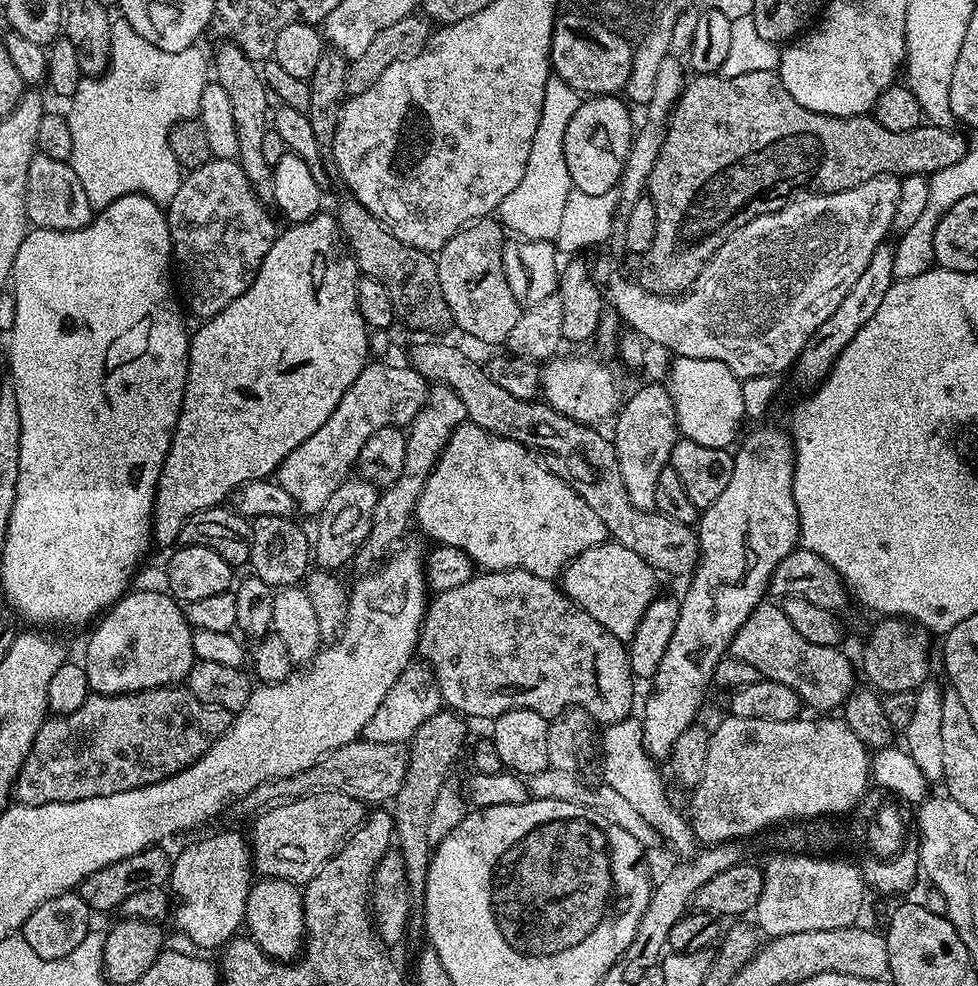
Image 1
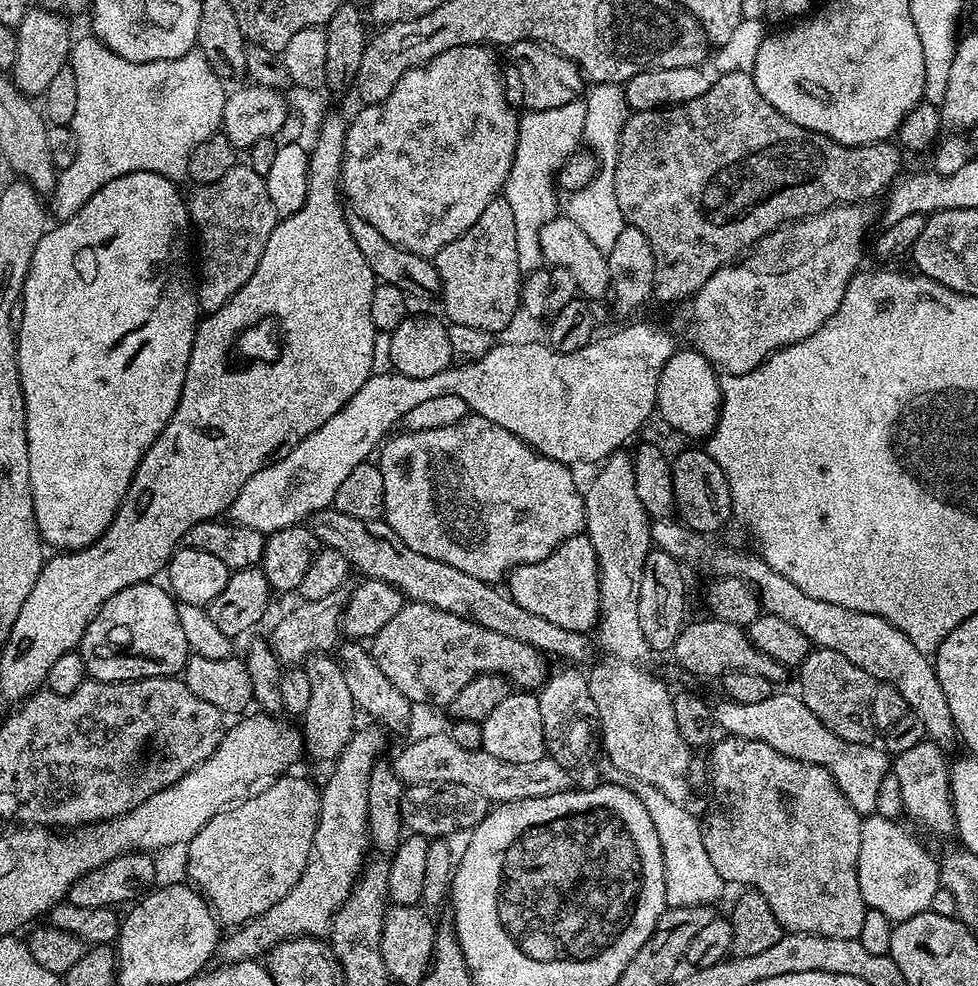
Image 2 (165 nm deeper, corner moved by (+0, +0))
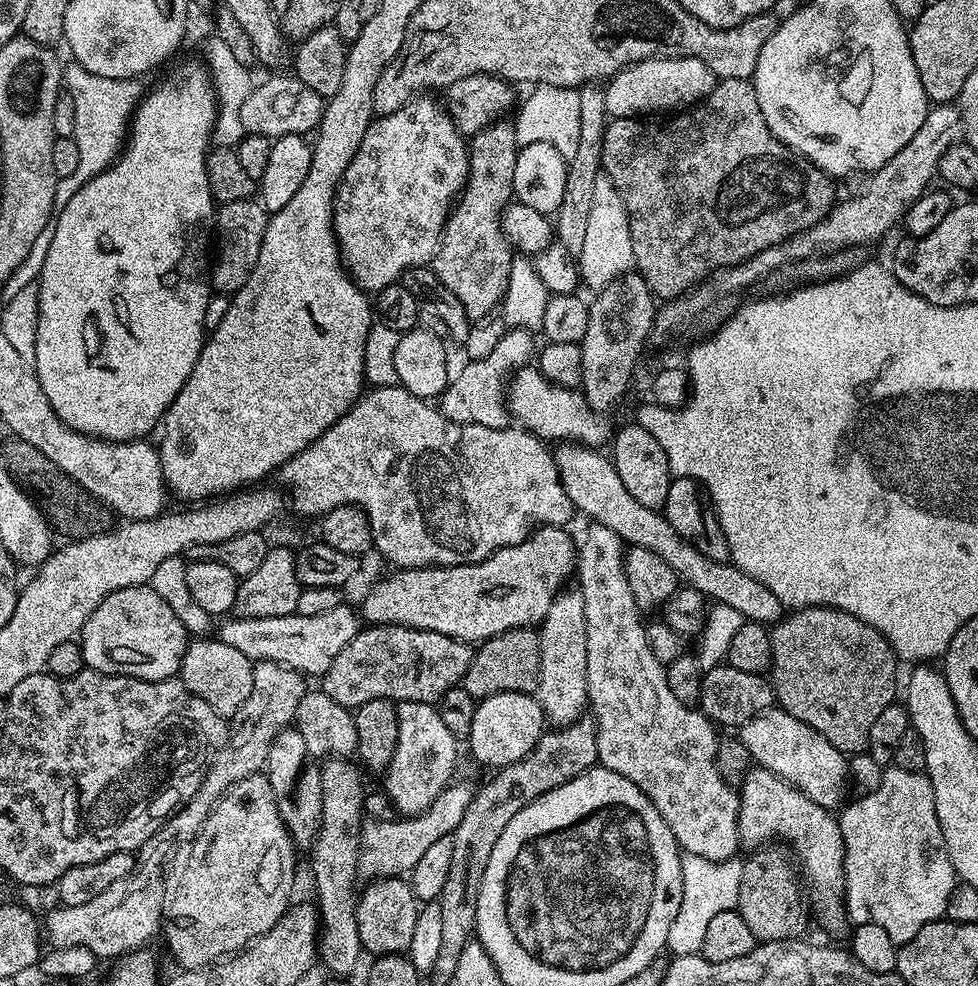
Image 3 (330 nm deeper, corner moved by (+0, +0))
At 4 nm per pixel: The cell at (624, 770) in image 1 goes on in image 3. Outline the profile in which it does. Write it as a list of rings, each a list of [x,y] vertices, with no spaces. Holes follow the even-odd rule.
[[[684,852],[682,866],[682,906],[670,928],[666,946],[675,956],[697,955],[702,946],[707,924],[717,914],[735,911],[738,890],[742,886],[742,863],[739,859],[711,860],[698,858],[698,854]]]

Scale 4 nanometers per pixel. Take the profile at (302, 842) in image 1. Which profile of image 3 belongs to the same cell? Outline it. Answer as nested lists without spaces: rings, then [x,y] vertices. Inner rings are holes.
[[[257,774],[247,776],[238,782],[234,782],[234,786],[230,786],[230,790],[226,790],[223,798],[216,803],[214,810],[206,818],[202,830],[194,838],[194,842],[188,845],[186,855],[179,865],[179,868],[181,867],[180,873],[178,873],[179,868],[175,873],[175,876],[177,875],[176,884],[174,876],[174,883],[171,885],[170,895],[166,900],[162,923],[162,937],[164,936],[165,942],[168,943],[169,954],[180,963],[179,967],[184,970],[209,967],[247,948],[256,937],[269,932],[283,918],[284,913],[290,907],[290,901],[288,899],[292,896],[292,879],[296,876],[296,855],[298,855],[298,849],[293,844],[292,835],[288,833],[286,826],[282,822],[282,818],[278,814],[278,806],[276,805],[276,799],[272,793],[272,787],[270,786],[267,775]]]

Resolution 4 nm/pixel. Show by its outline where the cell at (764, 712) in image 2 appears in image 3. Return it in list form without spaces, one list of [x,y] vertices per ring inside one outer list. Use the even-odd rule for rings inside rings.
[[[781,708],[768,709],[742,724],[738,737],[759,767],[778,774],[811,801],[829,810],[839,809],[845,803],[846,790],[850,788],[850,762],[847,755],[789,712]]]

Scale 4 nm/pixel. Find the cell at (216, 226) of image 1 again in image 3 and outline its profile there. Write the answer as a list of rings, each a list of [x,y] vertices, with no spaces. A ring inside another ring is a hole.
[[[256,198],[219,205],[214,216],[214,263],[210,268],[210,283],[217,293],[235,294],[250,278],[262,250],[268,218],[269,213]]]

